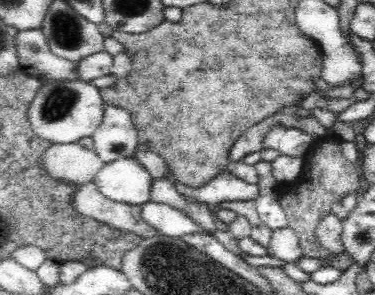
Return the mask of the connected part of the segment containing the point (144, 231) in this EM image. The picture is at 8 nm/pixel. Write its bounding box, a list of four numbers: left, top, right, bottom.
[72,181,159,239]

